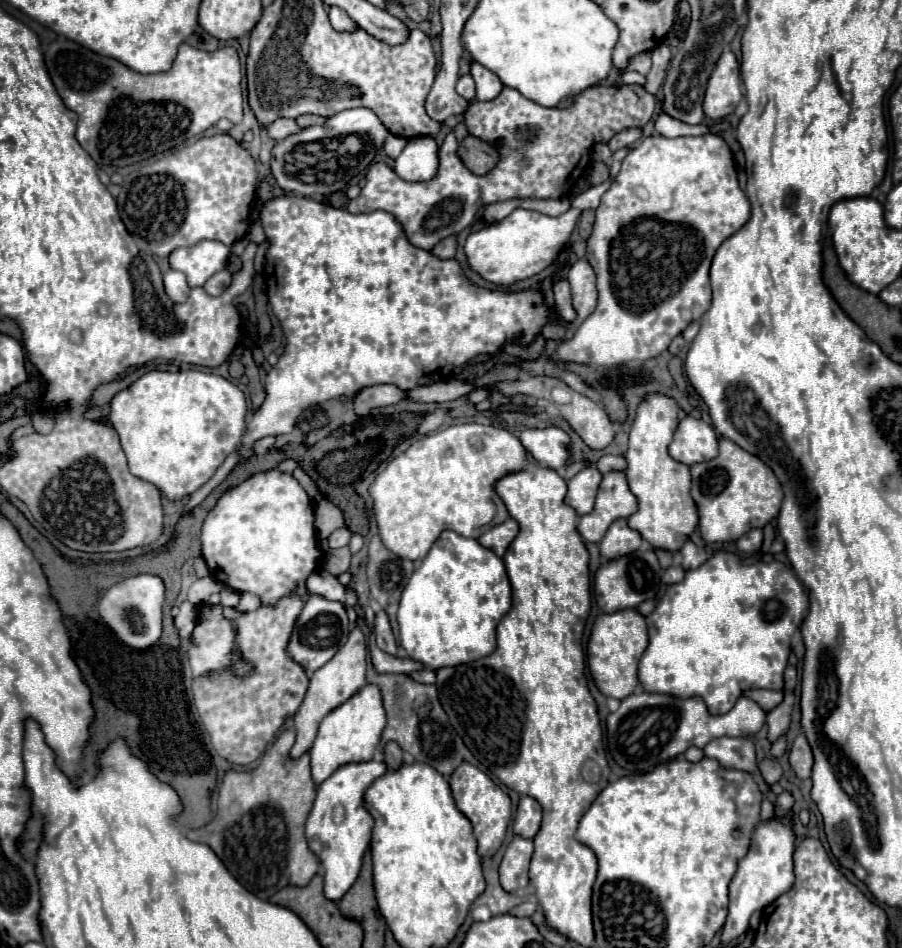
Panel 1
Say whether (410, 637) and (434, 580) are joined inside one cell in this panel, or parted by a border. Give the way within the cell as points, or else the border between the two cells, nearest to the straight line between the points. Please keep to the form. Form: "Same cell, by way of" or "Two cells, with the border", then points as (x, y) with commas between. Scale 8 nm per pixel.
Same cell, by way of (408, 616)

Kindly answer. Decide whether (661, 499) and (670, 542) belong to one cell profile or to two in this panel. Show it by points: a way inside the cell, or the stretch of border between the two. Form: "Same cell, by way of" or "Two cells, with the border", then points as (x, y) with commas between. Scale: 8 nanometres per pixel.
Same cell, by way of (656, 510), (664, 532)

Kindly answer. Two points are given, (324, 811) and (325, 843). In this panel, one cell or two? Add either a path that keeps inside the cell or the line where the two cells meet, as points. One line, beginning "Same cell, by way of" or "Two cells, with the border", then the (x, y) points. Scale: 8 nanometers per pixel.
Same cell, by way of (328, 815)

